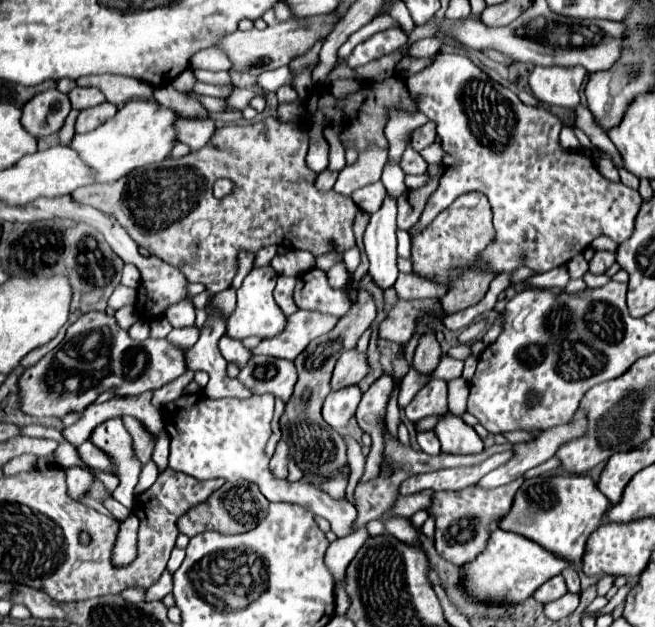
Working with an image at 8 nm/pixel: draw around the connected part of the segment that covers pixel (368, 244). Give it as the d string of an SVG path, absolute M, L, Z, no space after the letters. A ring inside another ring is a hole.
M387 195L381 209L371 215L365 231L365 253L369 257L369 275L379 289L389 289L397 279L397 199Z

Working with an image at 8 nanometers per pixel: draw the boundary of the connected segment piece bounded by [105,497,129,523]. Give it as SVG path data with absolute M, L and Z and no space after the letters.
M113 497L111 499L107 499L105 501L105 505L107 505L107 509L109 509L109 513L115 517L115 521L125 521L127 519L127 515L129 515L129 509L125 509L121 503L117 503Z

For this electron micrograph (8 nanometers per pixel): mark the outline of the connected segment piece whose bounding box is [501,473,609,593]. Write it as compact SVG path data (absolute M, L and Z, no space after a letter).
M541 475L535 479L525 479L517 497L513 501L513 509L501 521L501 529L519 533L547 551L571 561L571 567L563 571L569 593L581 593L579 577L575 569L579 569L579 561L585 553L587 537L601 525L605 511L609 509L609 499L597 489L595 481L589 475Z

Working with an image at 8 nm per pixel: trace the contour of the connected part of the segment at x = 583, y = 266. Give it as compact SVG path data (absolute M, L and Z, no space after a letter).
M579 253L579 255L575 255L575 257L567 263L567 267L569 267L571 279L579 279L579 277L583 277L583 273L587 271L587 261L585 261L585 257Z

